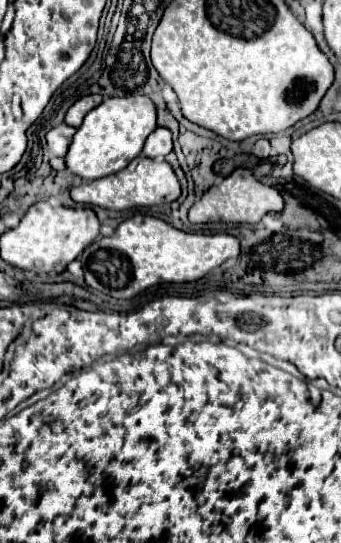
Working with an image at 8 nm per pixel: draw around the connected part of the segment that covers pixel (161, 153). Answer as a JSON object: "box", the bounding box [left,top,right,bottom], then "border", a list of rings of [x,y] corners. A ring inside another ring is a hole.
{"box":[143,127,173,159],"border":[[[157,127],[145,141],[145,147],[143,147],[143,155],[149,157],[149,159],[161,159],[165,157],[169,151],[173,149],[173,143],[171,143],[171,131],[165,129],[165,127]]]}

